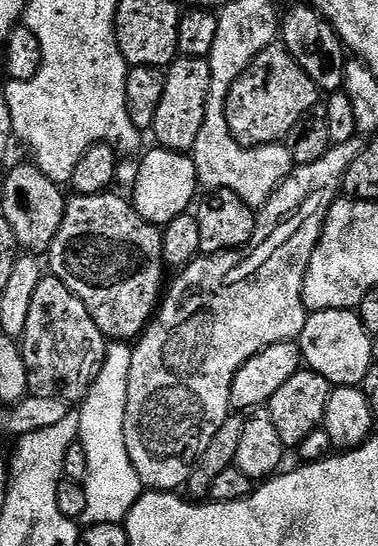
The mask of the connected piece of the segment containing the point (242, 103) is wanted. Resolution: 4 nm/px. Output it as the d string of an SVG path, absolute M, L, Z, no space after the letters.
M283 44L267 45L253 59L250 67L238 75L234 87L226 95L224 114L226 123L234 139L248 149L260 145L275 145L288 136L290 127L306 115L321 100L322 94L316 84L294 63L294 59L284 50Z

